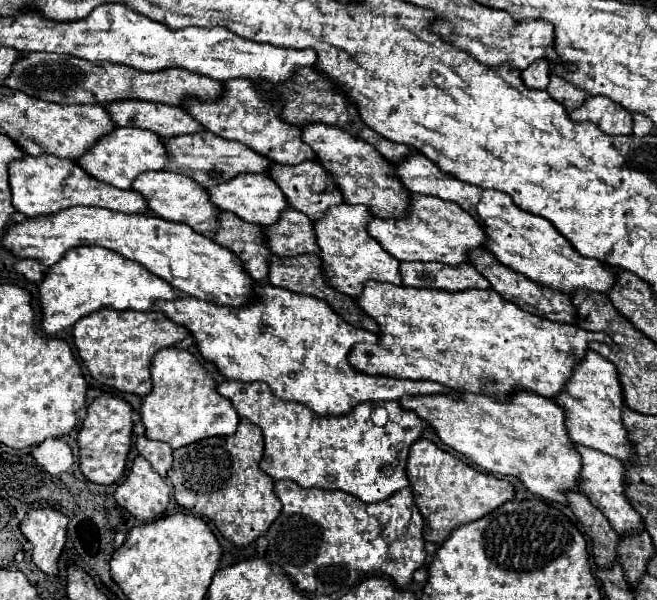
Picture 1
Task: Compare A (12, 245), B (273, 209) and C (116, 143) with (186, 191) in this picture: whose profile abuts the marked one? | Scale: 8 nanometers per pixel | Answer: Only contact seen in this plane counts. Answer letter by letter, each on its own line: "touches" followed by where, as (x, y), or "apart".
A: touches (180, 223)
B: touches (210, 200)
C: touches (142, 174)

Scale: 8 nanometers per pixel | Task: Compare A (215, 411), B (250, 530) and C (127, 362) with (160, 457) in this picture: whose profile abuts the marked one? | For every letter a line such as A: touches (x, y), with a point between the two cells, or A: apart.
A: touches (160, 441)
B: touches (171, 463)
C: apart

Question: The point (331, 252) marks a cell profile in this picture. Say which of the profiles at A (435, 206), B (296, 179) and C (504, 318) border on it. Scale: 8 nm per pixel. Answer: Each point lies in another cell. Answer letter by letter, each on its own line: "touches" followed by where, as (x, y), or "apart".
A: touches (379, 243)
B: touches (327, 211)
C: touches (376, 281)

